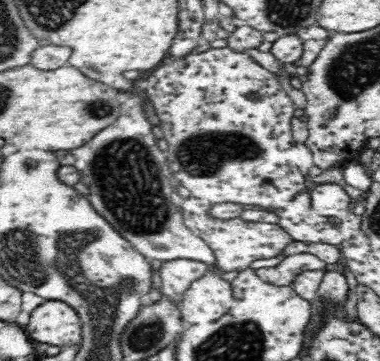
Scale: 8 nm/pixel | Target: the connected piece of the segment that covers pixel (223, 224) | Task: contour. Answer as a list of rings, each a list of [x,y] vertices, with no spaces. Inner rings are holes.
[[[193,195],[181,202],[182,217],[184,223],[192,230],[193,235],[209,245],[214,254],[214,264],[223,272],[241,272],[247,270],[254,260],[273,258],[282,254],[282,250],[293,241],[284,228],[278,224],[266,222],[249,222],[243,217],[223,220],[215,218],[209,210],[212,205],[208,202],[195,198]]]

